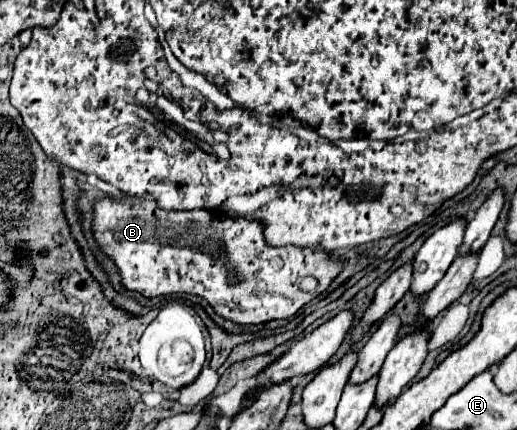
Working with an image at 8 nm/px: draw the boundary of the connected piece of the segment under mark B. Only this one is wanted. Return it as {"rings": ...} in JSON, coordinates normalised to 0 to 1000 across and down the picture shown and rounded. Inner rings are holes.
{"rings":[[[201,458],[193,467],[186,467],[186,495],[182,495],[182,542],[186,542],[186,556],[197,574],[197,584],[221,602],[221,612],[228,616],[228,626],[236,630],[236,663],[248,672],[248,677],[271,677],[279,681],[282,691],[302,691],[302,686],[329,686],[329,681],[368,681],[368,686],[387,686],[433,737],[456,747],[456,751],[511,751],[511,747],[522,747],[522,742],[553,742],[561,733],[569,733],[588,705],[596,705],[600,695],[607,695],[611,686],[619,686],[638,658],[642,649],[658,635],[662,616],[658,607],[638,607],[638,593],[619,584],[619,579],[580,579],[580,574],[569,574],[569,570],[553,570],[553,574],[518,574],[511,551],[507,551],[507,523],[499,514],[484,514],[484,509],[445,509],[437,500],[426,500],[426,495],[410,495],[410,491],[398,491],[398,486],[379,486],[379,491],[313,491],[298,477],[294,463],[279,463],[279,458],[244,458],[240,467],[224,467],[224,463],[213,463],[213,458]],[[588,644],[607,644],[615,649],[615,667],[611,677],[588,677],[580,672],[580,658]]]}

